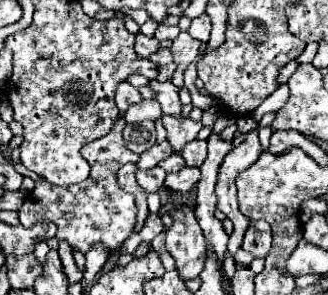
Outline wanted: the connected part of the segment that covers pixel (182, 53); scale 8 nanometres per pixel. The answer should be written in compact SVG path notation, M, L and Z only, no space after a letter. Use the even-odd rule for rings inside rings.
M181 31L175 39L173 39L173 45L171 45L171 51L173 51L173 63L177 65L177 75L173 75L173 83L181 89L183 87L183 75L179 75L189 63L197 61L197 51L201 47L201 41L193 39L187 31Z

